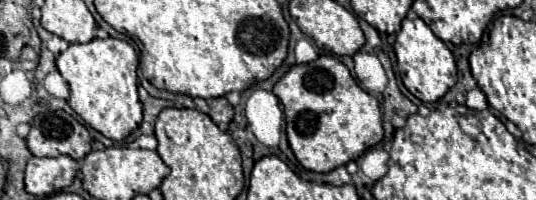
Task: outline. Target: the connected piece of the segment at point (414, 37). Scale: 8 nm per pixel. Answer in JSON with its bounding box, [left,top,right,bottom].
[395,16,457,102]

